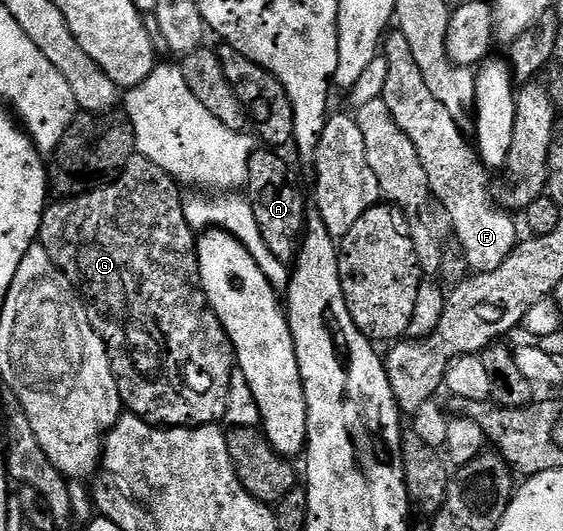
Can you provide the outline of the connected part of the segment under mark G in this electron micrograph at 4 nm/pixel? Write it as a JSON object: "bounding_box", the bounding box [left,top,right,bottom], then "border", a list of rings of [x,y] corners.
{"bounding_box":[39,156,235,428],"border":[[[140,156],[129,159],[121,173],[109,183],[91,190],[87,194],[79,194],[76,198],[57,200],[46,209],[41,218],[41,232],[39,245],[47,248],[47,256],[51,256],[53,263],[72,280],[77,287],[89,312],[89,322],[95,332],[105,341],[105,350],[109,354],[109,363],[113,369],[115,380],[119,384],[119,396],[122,407],[128,413],[141,418],[144,422],[158,428],[192,428],[194,426],[211,426],[220,423],[227,412],[227,396],[231,376],[235,369],[235,355],[233,345],[215,312],[209,307],[205,299],[205,291],[201,288],[201,274],[197,263],[197,238],[195,231],[187,224],[185,203],[182,187],[163,168],[151,164],[151,160]]]}

